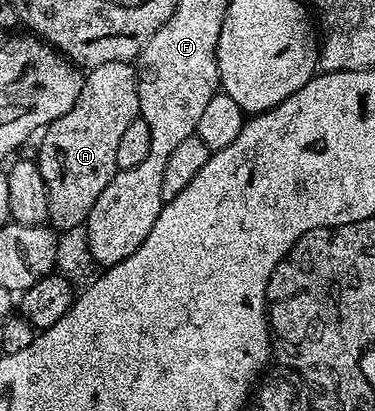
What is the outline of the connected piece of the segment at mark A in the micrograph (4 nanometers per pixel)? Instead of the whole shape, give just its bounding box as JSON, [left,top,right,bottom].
[36,61,139,230]

